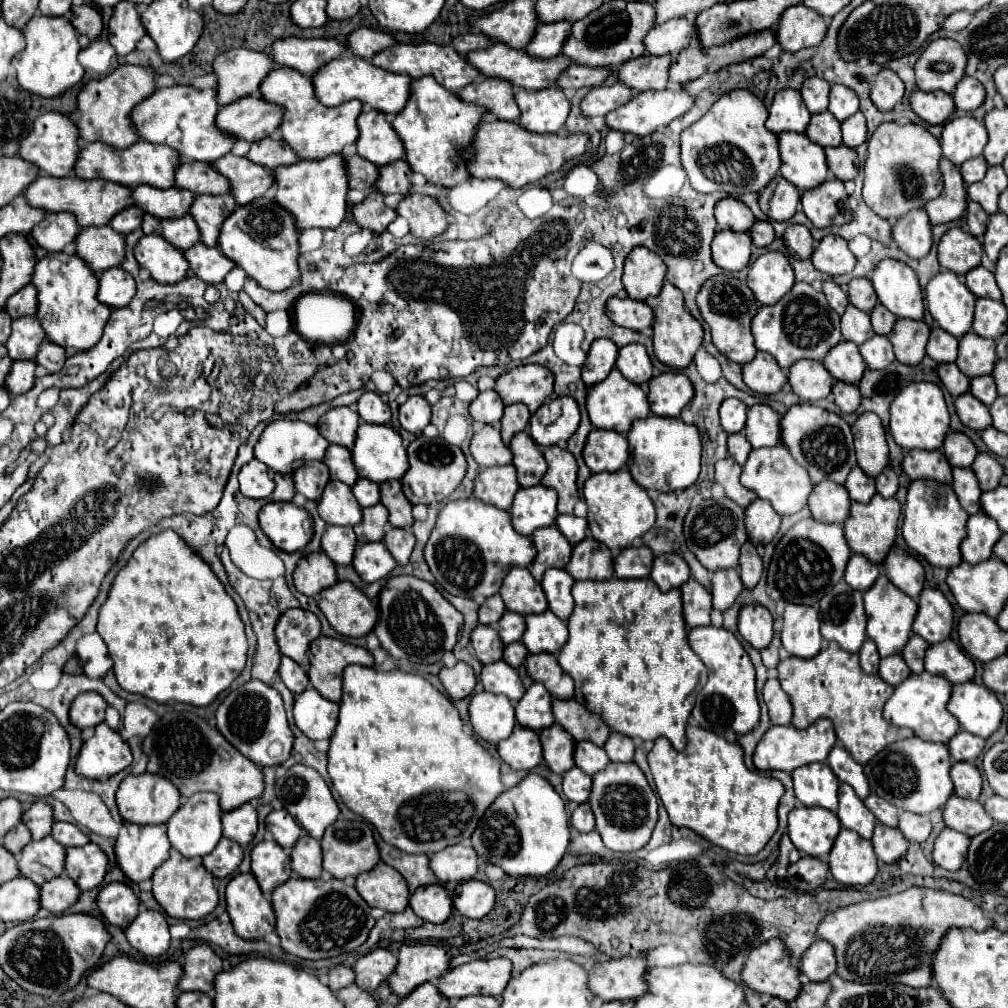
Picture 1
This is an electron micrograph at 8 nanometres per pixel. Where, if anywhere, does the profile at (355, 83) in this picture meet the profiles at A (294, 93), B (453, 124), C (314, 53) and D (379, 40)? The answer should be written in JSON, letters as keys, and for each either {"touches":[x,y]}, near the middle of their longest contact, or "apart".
{"A":{"touches":[335,105]},"B":{"touches":[407,101]},"C":{"touches":[329,61]},"D":{"touches":[359,56]}}

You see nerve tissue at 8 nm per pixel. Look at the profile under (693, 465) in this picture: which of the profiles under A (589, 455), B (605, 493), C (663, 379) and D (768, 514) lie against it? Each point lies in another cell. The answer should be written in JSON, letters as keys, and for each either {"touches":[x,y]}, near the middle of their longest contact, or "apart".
{"A":{"touches":[628,449]},"B":{"touches":[635,480]},"C":{"touches":[664,416]},"D":"apart"}

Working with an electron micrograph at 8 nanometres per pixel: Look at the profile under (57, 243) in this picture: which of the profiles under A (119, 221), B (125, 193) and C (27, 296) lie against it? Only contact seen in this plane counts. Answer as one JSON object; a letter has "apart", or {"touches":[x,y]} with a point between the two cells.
{"A":"apart","B":{"touches":[69,212]},"C":"apart"}

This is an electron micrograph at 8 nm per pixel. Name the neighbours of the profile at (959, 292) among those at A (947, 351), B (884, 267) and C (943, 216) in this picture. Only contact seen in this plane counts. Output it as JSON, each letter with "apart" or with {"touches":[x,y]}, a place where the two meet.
{"A":{"touches":[948,332]},"B":{"touches":[924,299]},"C":"apart"}

